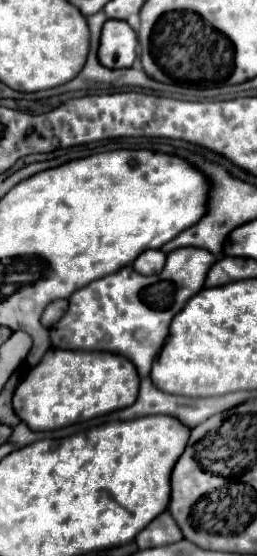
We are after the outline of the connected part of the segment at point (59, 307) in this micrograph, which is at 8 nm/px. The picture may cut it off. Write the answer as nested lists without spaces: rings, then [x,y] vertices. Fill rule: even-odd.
[[[55,300],[55,302],[51,302],[51,304],[45,308],[43,316],[41,316],[41,324],[43,324],[45,328],[49,328],[51,324],[55,324],[55,322],[61,320],[63,312],[67,312],[67,300]]]

